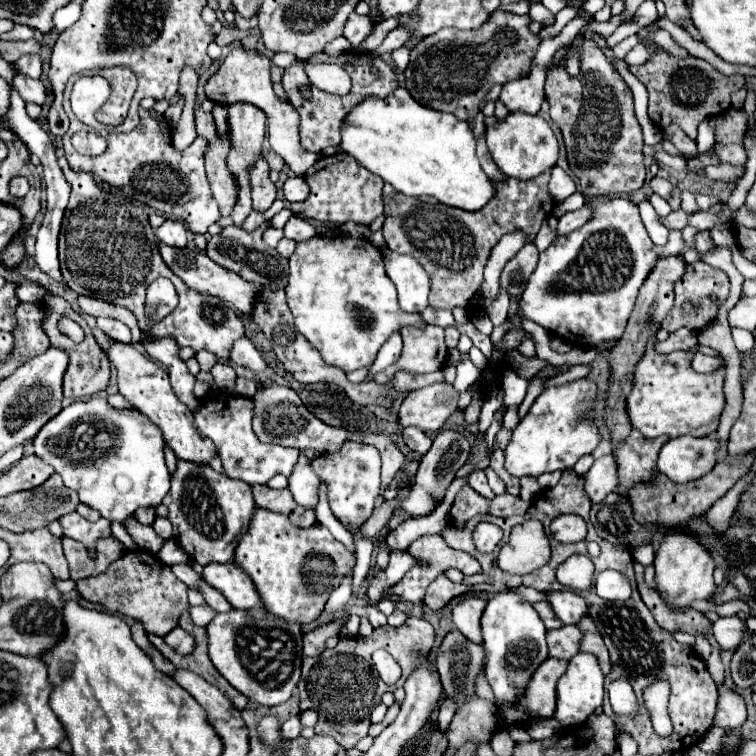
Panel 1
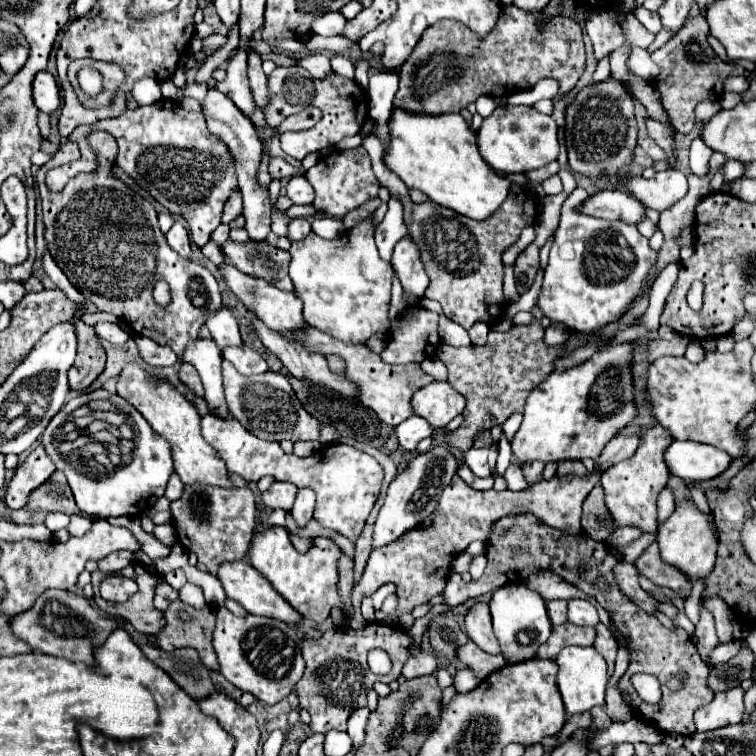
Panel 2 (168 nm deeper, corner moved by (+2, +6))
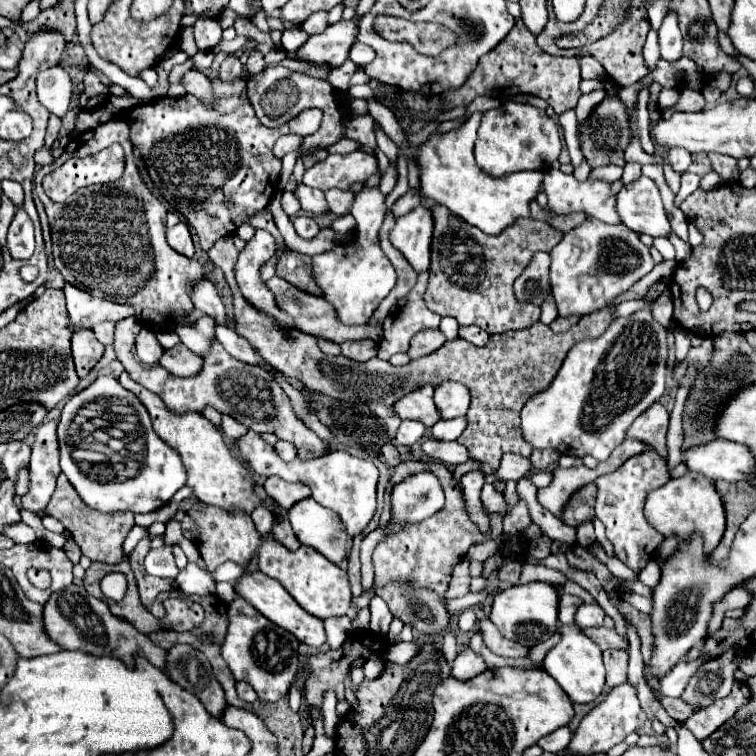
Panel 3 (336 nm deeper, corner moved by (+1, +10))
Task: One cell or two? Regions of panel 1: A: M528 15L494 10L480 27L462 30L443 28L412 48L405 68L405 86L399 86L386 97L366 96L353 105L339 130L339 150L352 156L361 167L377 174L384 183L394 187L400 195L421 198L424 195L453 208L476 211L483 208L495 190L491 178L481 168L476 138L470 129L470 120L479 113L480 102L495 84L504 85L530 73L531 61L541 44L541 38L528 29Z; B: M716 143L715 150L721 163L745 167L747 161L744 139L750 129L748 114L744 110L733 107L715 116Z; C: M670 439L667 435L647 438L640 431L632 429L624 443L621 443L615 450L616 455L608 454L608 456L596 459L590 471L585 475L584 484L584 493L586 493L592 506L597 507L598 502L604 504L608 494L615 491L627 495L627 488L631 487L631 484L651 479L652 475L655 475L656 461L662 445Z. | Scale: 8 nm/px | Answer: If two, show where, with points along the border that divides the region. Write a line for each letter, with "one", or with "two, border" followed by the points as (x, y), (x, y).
A: two, border (405, 86), (407, 91), (423, 105), (452, 113), (457, 118), (469, 122)
B: one
C: two, border (615, 455), (618, 481), (617, 490)

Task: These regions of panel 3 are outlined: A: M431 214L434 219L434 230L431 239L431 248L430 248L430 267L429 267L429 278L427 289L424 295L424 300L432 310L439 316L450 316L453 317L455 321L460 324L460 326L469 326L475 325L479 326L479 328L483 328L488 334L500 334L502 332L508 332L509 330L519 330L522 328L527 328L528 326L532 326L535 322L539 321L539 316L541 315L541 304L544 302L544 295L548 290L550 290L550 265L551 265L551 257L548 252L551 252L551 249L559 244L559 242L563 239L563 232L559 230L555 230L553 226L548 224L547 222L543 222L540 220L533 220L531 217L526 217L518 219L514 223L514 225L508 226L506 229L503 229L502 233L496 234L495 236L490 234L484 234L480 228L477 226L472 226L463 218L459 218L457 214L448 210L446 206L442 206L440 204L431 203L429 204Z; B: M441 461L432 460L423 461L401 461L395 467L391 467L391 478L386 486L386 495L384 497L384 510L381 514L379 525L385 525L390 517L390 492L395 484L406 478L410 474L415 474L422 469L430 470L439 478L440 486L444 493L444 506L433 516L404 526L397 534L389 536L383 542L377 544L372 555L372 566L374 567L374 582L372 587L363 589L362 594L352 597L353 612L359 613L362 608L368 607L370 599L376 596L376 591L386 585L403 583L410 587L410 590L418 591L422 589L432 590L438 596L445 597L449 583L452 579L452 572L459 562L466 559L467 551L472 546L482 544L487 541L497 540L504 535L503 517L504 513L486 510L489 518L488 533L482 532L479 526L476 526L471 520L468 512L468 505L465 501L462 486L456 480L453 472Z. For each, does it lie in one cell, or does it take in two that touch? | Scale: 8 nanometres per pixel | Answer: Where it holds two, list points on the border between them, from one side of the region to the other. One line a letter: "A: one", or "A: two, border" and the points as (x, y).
A: two, border (547, 252), (539, 250), (512, 285), (520, 300), (539, 307)
B: one

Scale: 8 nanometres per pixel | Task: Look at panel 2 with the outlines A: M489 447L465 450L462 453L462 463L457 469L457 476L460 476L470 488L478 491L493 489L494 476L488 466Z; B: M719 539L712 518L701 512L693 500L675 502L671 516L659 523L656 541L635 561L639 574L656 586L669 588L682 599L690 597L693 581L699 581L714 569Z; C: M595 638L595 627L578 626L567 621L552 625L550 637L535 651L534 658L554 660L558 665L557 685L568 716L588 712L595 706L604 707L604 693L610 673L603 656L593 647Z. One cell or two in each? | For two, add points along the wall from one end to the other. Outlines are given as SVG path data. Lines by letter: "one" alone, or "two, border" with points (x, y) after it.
A: two, border (463, 465), (478, 476), (487, 477), (491, 475)
B: two, border (656, 540), (659, 555), (668, 563), (678, 567), (692, 581)
C: two, border (592, 647), (575, 644), (568, 645), (554, 659)

